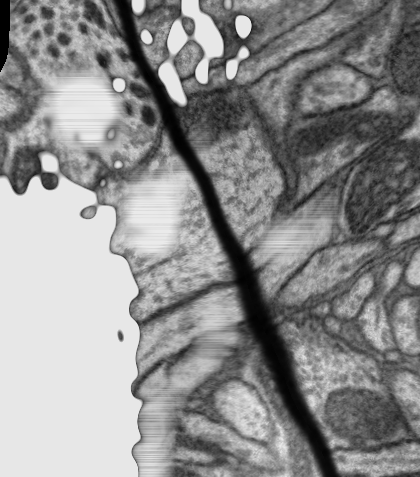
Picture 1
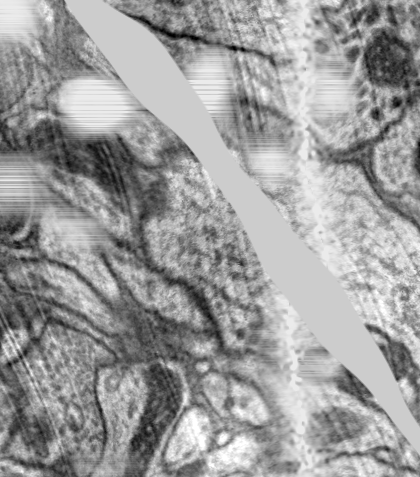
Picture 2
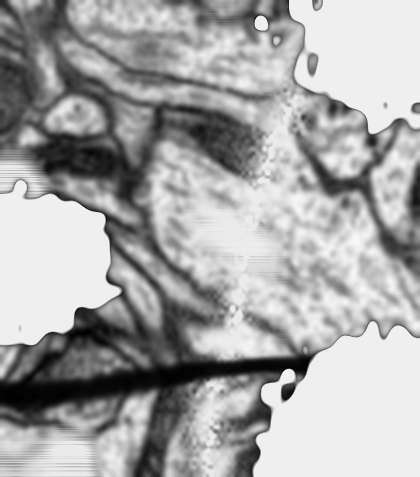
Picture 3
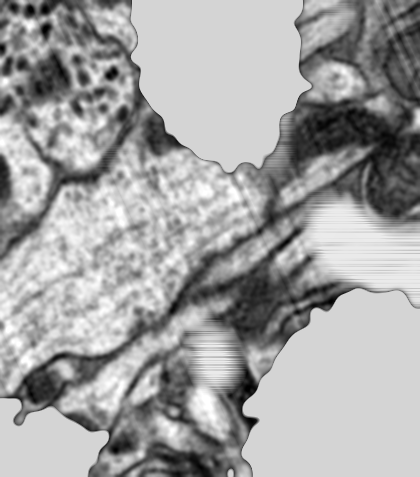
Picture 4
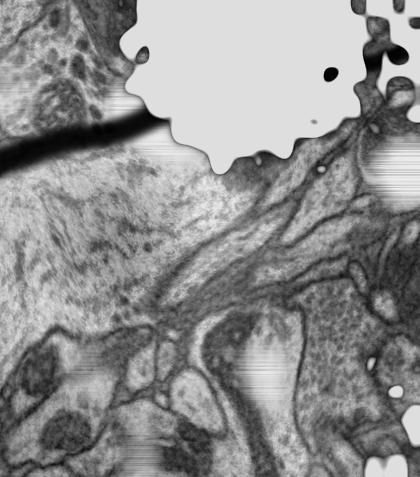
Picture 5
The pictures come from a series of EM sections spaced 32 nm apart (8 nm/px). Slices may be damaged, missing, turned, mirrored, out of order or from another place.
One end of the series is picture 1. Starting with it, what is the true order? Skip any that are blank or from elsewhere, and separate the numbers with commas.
1, 3, 4, 2, 5

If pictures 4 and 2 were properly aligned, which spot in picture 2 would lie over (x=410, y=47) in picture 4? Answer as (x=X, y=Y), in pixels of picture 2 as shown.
(x=9, y=58)

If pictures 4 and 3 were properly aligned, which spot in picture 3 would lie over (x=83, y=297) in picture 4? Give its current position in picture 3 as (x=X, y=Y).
(x=341, y=316)

